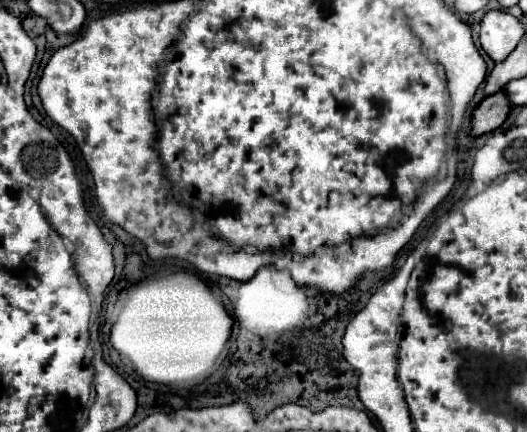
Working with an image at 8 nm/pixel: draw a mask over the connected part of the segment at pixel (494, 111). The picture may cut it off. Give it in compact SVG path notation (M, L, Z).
M504 92L492 94L484 98L476 110L472 112L472 136L482 136L486 132L494 132L496 128L502 126L510 110L510 104L504 96Z

